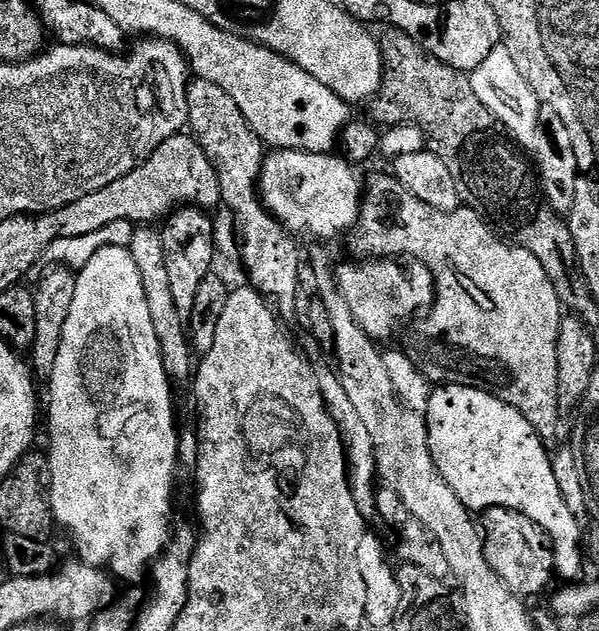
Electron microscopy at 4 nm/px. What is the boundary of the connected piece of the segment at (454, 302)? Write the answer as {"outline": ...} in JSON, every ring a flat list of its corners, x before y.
{"outline":[[394,178,379,179,375,184,370,184,369,196,365,201,365,210,360,216,357,230,354,232,355,251,359,257,366,257,368,260,381,259,384,257,403,257,399,255,411,255,416,263,424,263,435,276,437,284,437,298,433,310,426,316,427,320,419,327,419,332,415,335,415,351,413,358,415,366,420,368,427,382,432,385,465,385,473,389,490,391,501,401,505,401,513,409,517,409,533,425,535,432,543,438,543,442,554,445,563,435,563,411,559,408,561,404,561,392,559,389,559,331,563,328,563,316,565,314,565,304,559,298,555,282,545,271,545,265,523,247,512,245,506,238,497,234,496,228,478,210,460,209,457,211,442,211,433,209,433,205,425,205,421,197,415,197,413,193,405,190]]}

